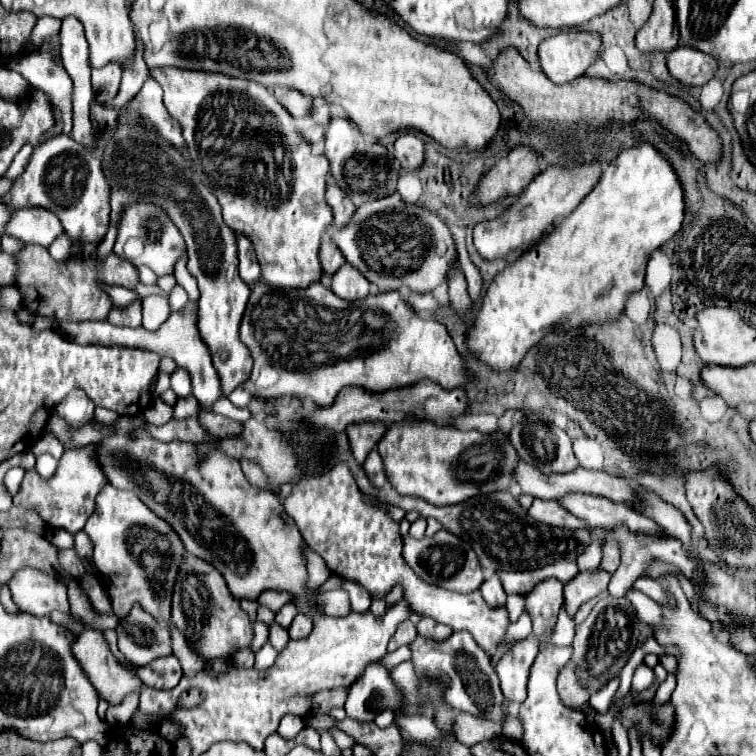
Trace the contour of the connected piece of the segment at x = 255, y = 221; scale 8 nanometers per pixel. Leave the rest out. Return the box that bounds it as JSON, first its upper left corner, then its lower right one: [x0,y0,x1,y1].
[105,42,333,288]

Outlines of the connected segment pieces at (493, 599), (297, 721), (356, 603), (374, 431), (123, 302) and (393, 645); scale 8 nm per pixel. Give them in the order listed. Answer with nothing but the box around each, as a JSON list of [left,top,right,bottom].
[[479,576,505,604],[277,714,305,740],[343,580,371,612],[347,422,387,464],[103,286,141,306],[387,622,417,652]]

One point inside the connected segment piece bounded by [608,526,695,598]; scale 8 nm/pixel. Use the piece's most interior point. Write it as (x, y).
(638, 550)

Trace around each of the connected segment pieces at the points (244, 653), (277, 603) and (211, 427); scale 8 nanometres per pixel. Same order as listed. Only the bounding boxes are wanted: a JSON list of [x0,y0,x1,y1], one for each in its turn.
[[231,649,255,668],[257,590,293,612],[199,412,243,438]]

